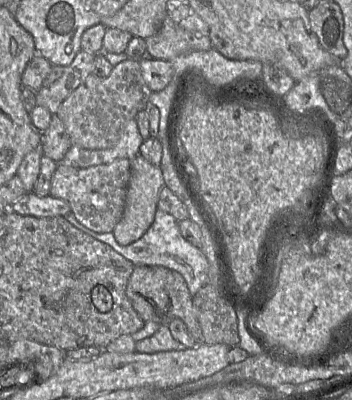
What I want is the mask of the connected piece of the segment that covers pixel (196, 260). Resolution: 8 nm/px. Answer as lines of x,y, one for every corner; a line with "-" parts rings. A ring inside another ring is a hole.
157,208
154,221
146,233
137,241
125,246
116,241
113,232
97,233
85,227
72,212
67,214
65,219
85,234
111,246
116,252
131,261
134,266
163,266
179,272
185,279
192,297
208,282
207,257
182,236
178,220
162,209

